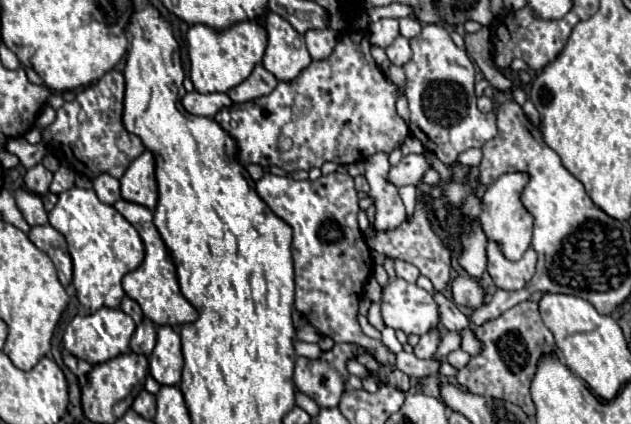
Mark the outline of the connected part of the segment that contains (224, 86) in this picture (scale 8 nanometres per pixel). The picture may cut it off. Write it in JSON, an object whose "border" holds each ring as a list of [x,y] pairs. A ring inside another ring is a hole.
{"border":[[[241,21],[225,31],[213,31],[207,25],[193,25],[187,33],[191,47],[191,81],[199,93],[227,93],[249,77],[255,65],[261,63],[267,47],[267,31],[253,21]]]}

